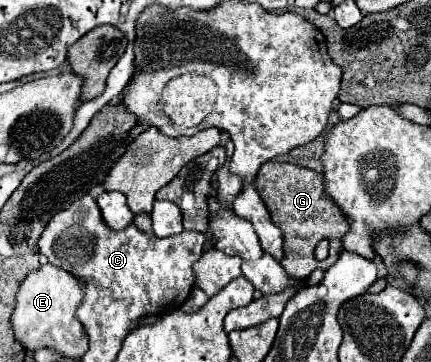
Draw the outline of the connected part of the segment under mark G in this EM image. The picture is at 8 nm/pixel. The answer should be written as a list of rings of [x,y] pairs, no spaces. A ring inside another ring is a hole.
[[[269,161],[267,165],[261,167],[255,185],[271,211],[273,223],[277,223],[277,227],[283,231],[285,257],[281,261],[281,267],[287,271],[287,275],[303,281],[317,267],[329,269],[343,251],[341,239],[349,231],[349,223],[347,223],[343,211],[327,195],[325,185],[323,185],[323,175],[317,171],[311,171],[307,167],[293,165],[293,163]],[[323,239],[329,241],[329,257],[325,261],[317,261],[313,251],[315,251],[317,243]]]

